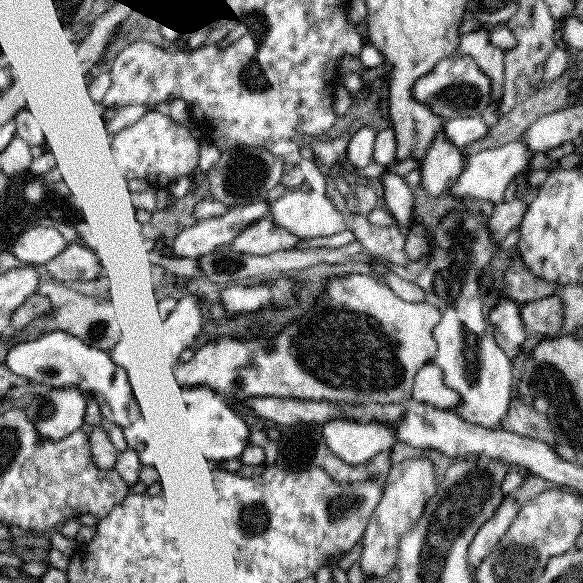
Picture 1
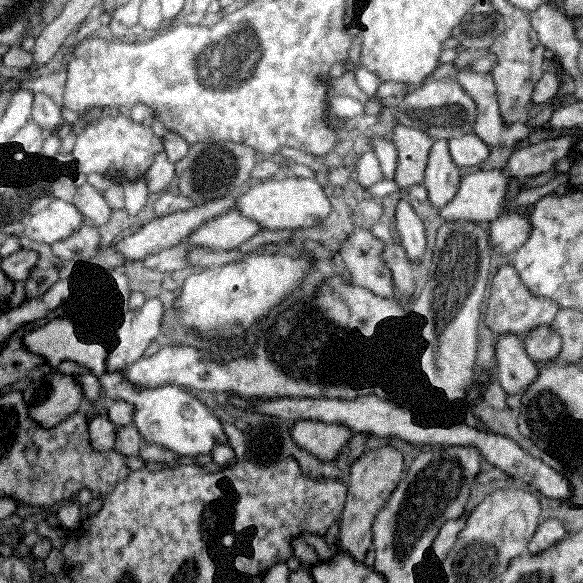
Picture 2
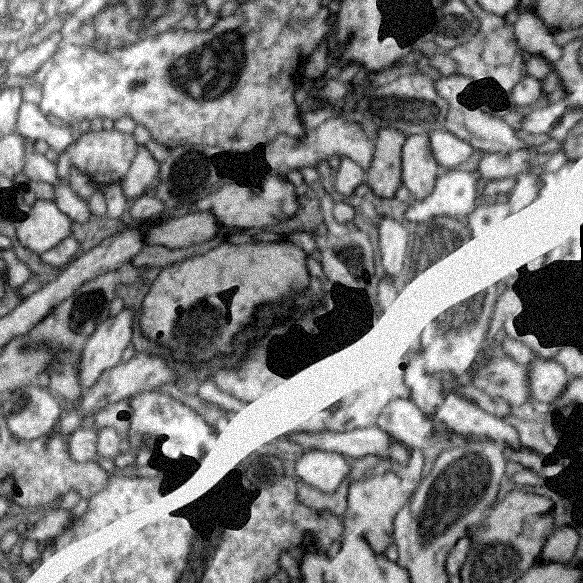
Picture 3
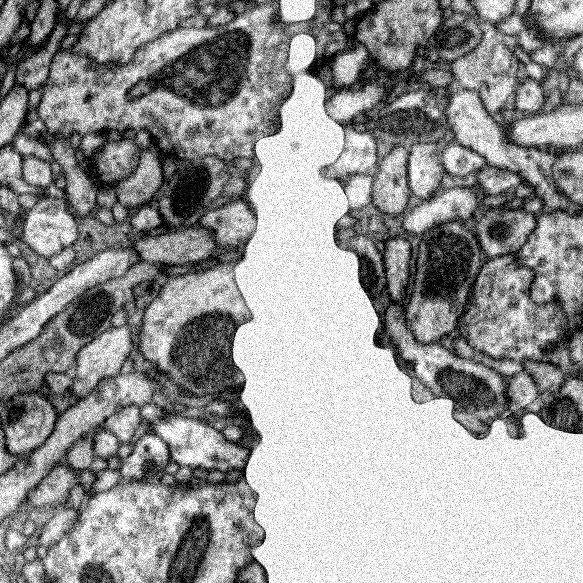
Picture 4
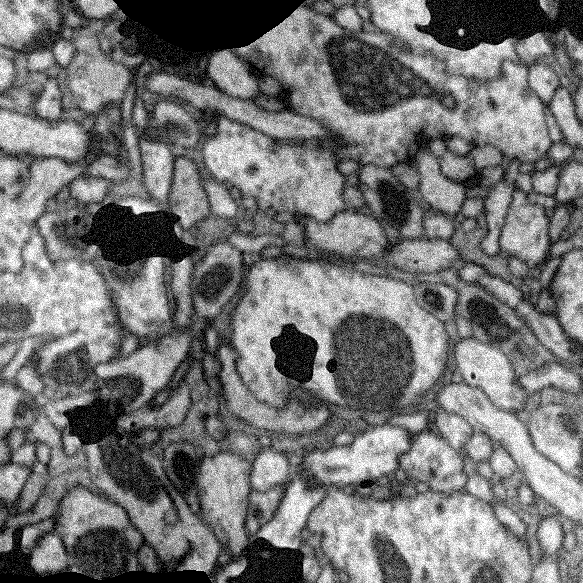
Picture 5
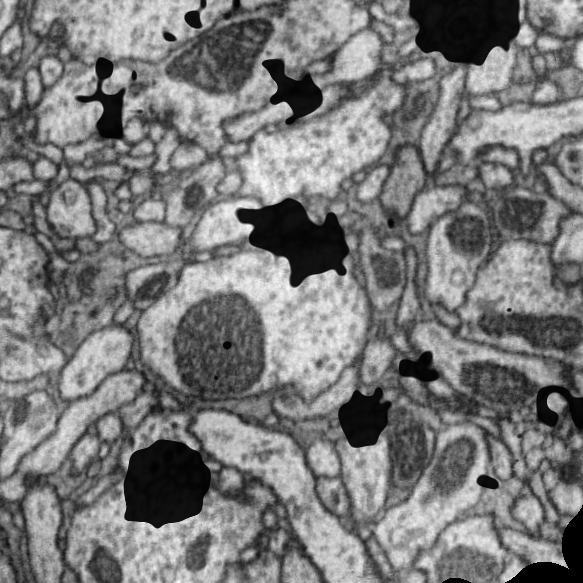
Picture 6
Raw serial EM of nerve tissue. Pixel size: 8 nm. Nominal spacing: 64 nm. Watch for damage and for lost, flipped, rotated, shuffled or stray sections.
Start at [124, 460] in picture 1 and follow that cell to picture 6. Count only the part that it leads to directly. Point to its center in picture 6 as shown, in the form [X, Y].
[110, 429]

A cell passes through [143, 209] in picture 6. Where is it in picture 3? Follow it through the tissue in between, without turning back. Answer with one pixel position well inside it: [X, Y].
[146, 206]

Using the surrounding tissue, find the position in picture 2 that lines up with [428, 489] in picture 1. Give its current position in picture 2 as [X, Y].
[397, 481]

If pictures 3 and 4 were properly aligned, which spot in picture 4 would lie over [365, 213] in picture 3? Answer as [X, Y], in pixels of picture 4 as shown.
[371, 223]

